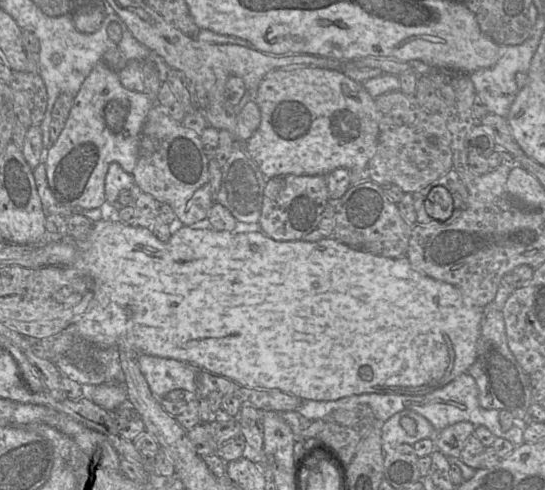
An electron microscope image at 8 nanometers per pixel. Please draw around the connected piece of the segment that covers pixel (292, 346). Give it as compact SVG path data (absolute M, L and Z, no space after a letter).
M105 201L104 205L100 209L89 209L83 211L76 211L77 214L82 214L88 218L92 224L92 228L87 236L81 241L77 242L78 252L75 259L67 266L88 275L93 283L93 297L92 300L86 309L86 311L77 318L72 325L63 331L46 337L42 339L36 339L33 337L27 338L32 347L33 352L47 360L50 360L60 371L61 375L67 378L70 378L81 385L100 385L100 384L110 384L120 381L123 383L123 372L119 361L118 349L124 351L133 351L138 355L138 363L146 375L147 371L153 373L155 378L165 378L170 381L170 383L175 384L175 388L184 389L192 394L195 394L196 391L196 381L195 376L197 370L205 370L211 374L223 376L228 378L242 386L255 389L278 389L284 393L294 395L300 399L313 400L313 401L335 401L351 395L360 395L360 394L371 394L371 393L395 393L395 394L426 394L432 390L446 386L448 383L453 381L456 377L460 376L463 373L466 373L467 369L475 360L475 353L477 348L477 341L480 333L480 325L483 318L483 308L478 308L469 304L468 300L464 297L462 292L445 282L434 280L430 277L427 277L423 274L417 272L408 262L407 258L388 258L379 256L367 251L353 248L348 246L333 237L325 237L317 242L307 242L304 240L299 241L276 241L272 238L265 235L262 231L258 232L248 232L248 233L237 233L229 231L216 231L209 228L193 228L191 226L176 225L173 228L173 233L171 234L170 239L167 242L159 241L155 235L152 233L150 228L142 228L134 224L125 224L118 219L116 219L116 212L121 206L118 204L109 204Z

